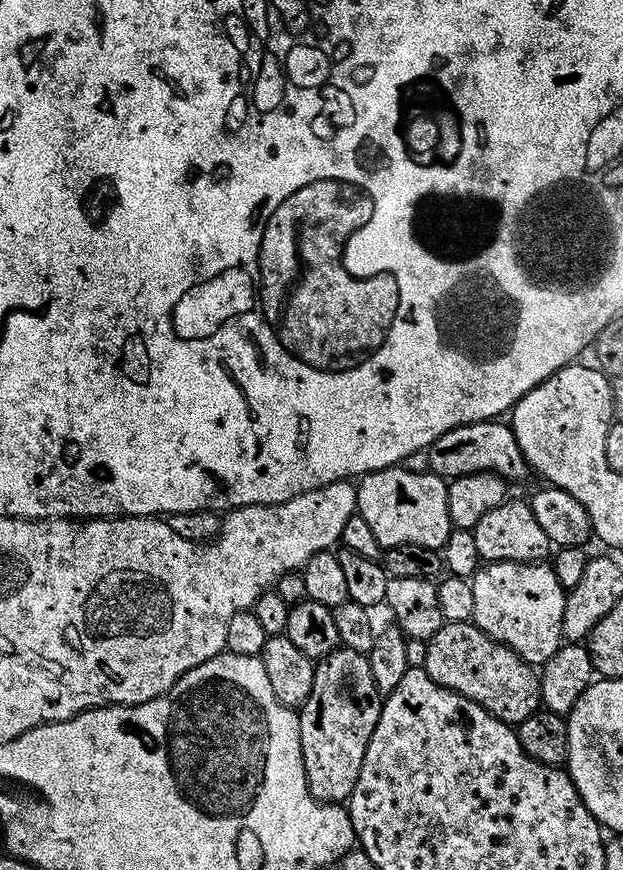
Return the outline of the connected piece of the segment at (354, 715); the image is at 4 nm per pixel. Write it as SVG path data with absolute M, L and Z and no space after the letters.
M339 654L333 655L329 664L321 663L316 669L312 695L322 702L322 708L316 710L316 704L305 704L299 713L308 790L321 804L343 805L360 787L366 750L378 719L377 701L364 698L372 692L374 676L360 676L360 671L348 666Z

